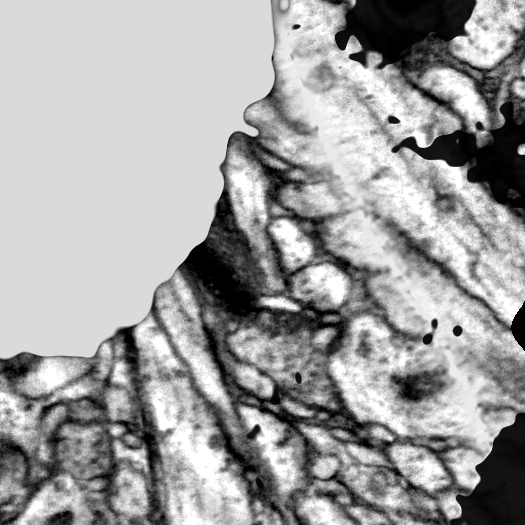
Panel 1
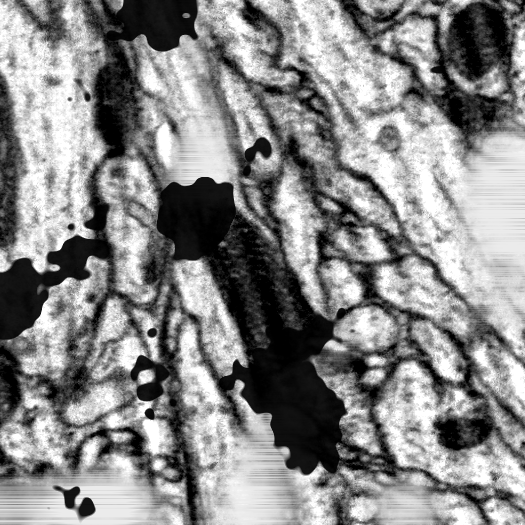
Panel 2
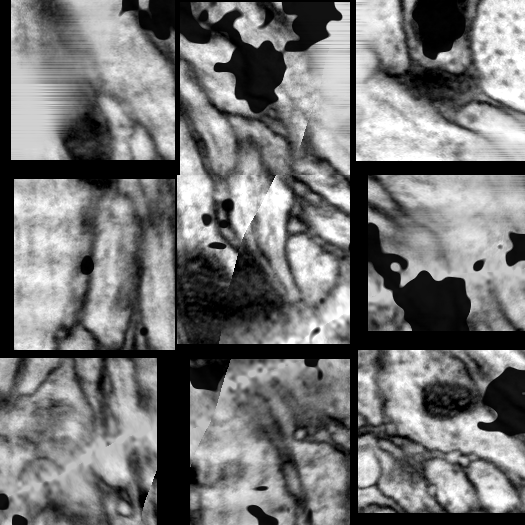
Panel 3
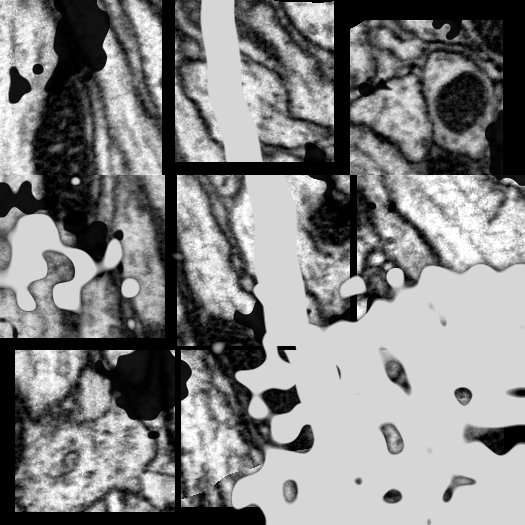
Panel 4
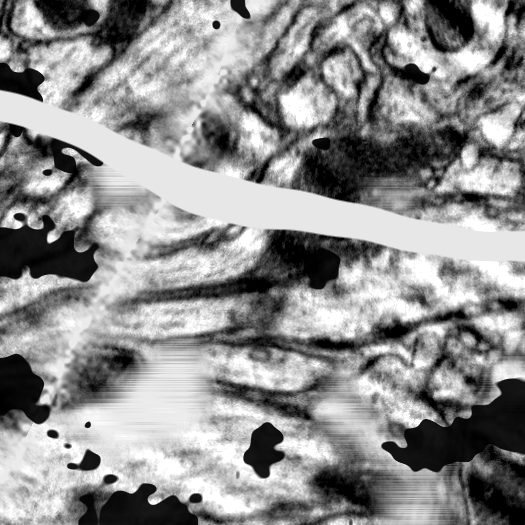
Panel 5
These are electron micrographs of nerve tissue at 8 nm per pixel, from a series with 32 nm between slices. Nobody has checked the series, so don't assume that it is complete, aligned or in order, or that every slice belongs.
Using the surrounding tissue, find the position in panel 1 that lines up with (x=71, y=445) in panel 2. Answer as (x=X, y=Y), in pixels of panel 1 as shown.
(x=30, y=416)

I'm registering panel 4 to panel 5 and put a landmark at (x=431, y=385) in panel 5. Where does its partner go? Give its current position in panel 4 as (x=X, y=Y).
(x=123, y=493)

